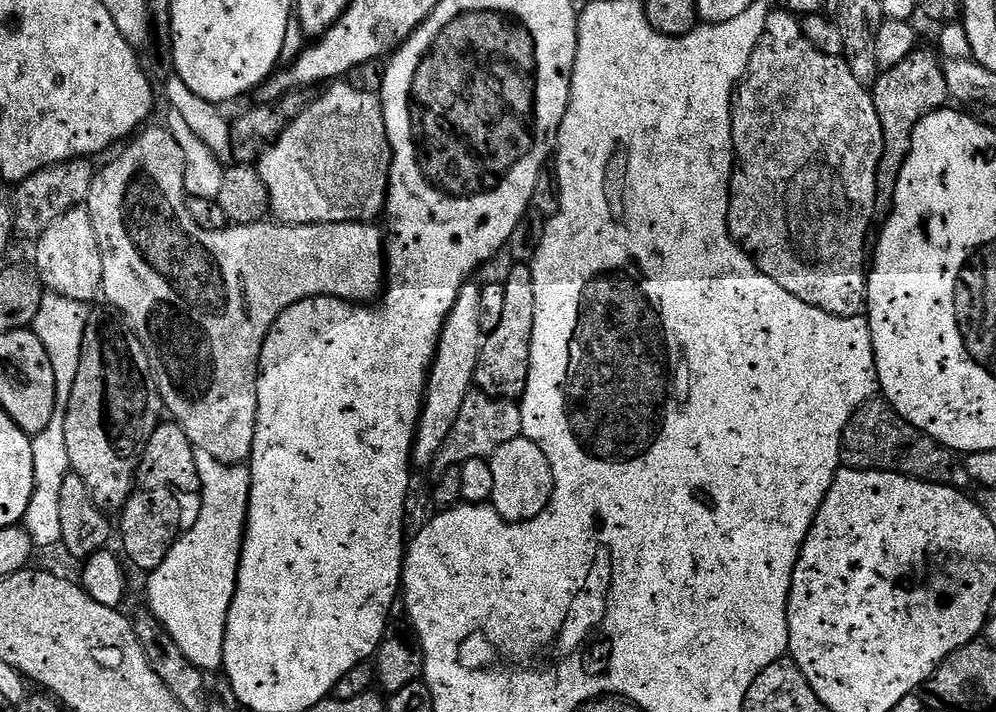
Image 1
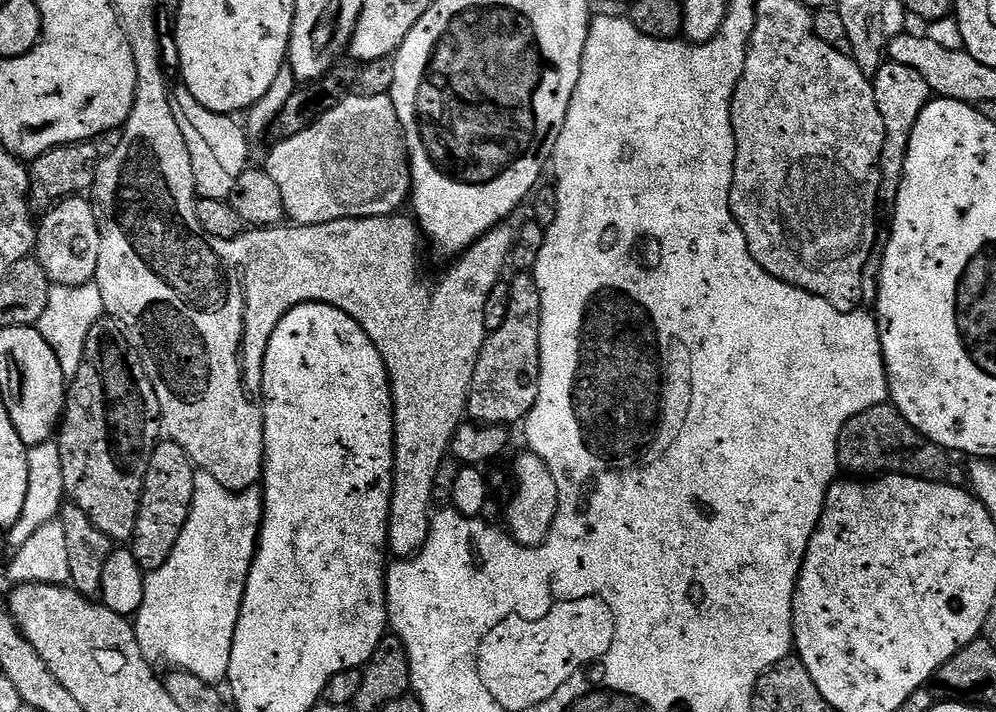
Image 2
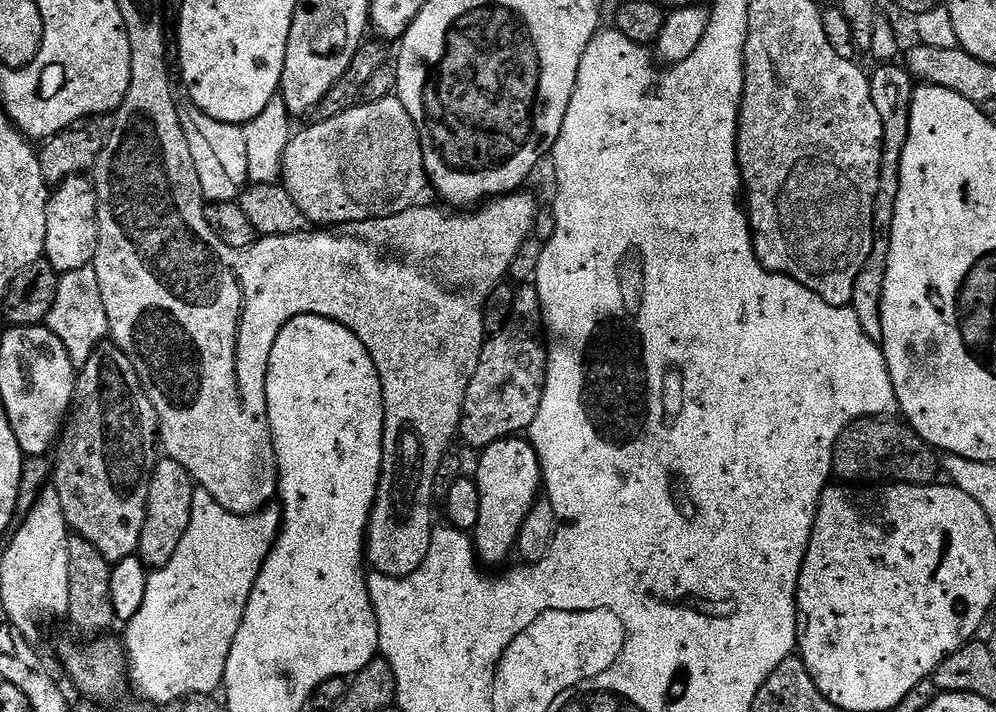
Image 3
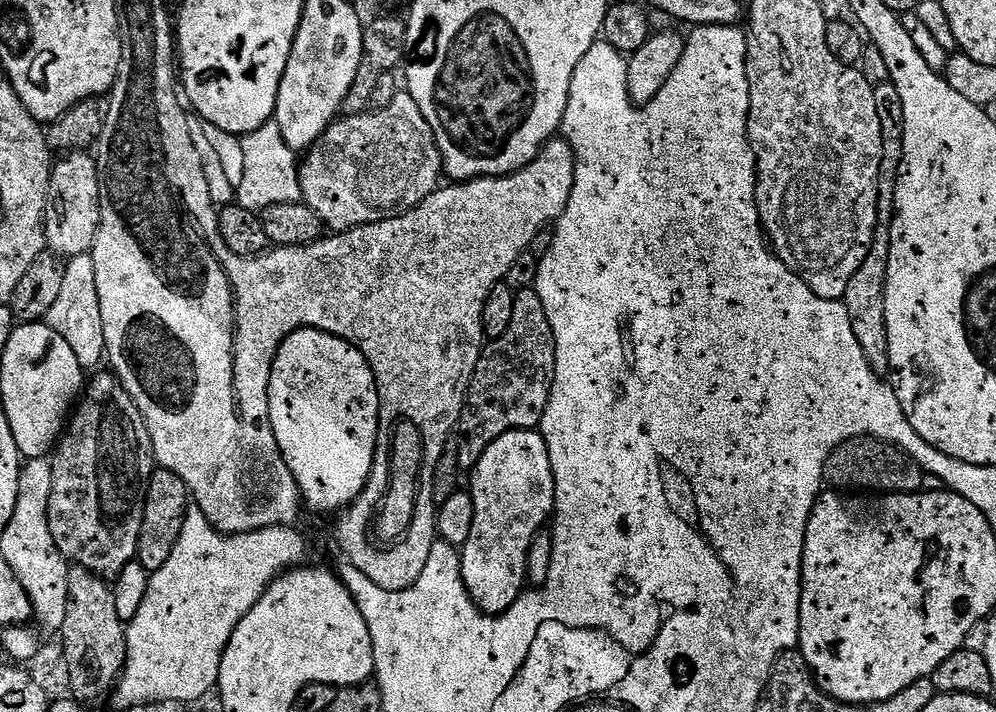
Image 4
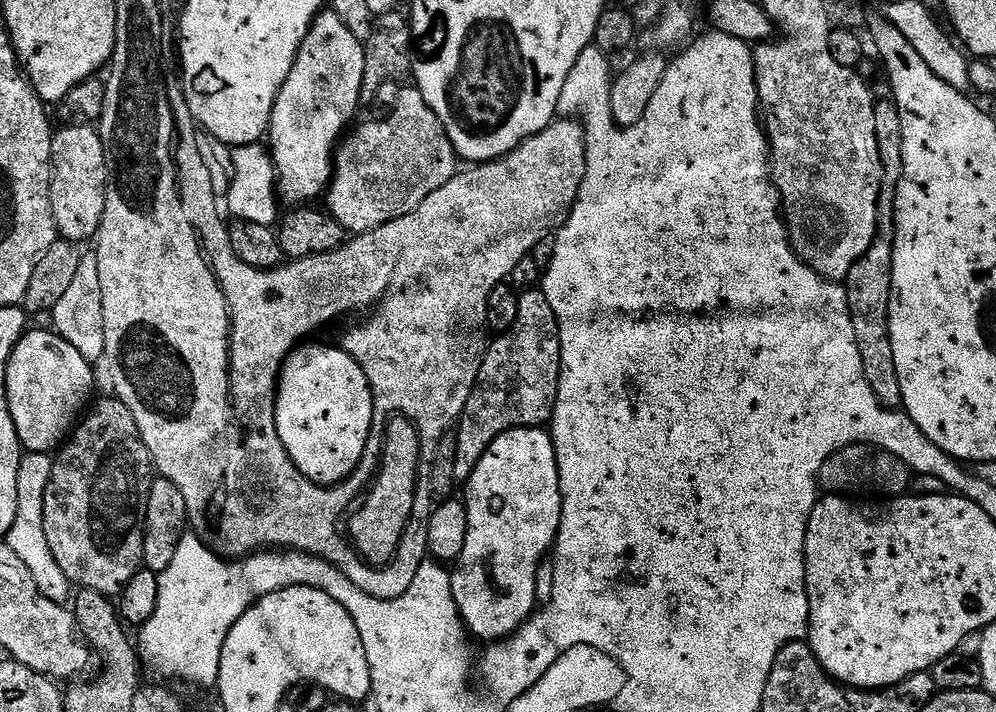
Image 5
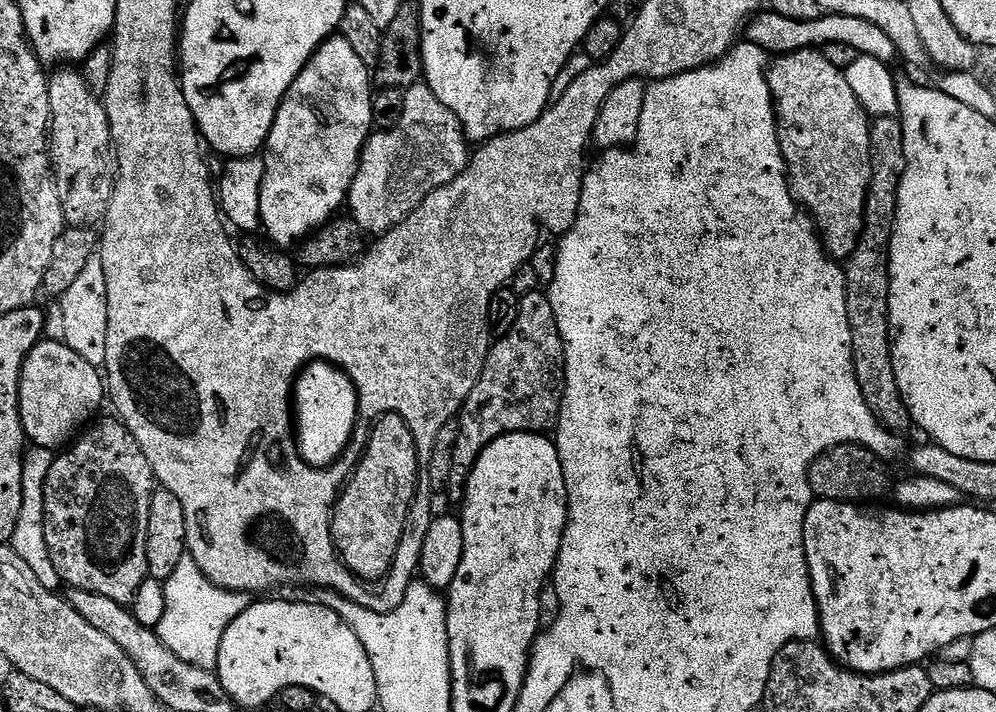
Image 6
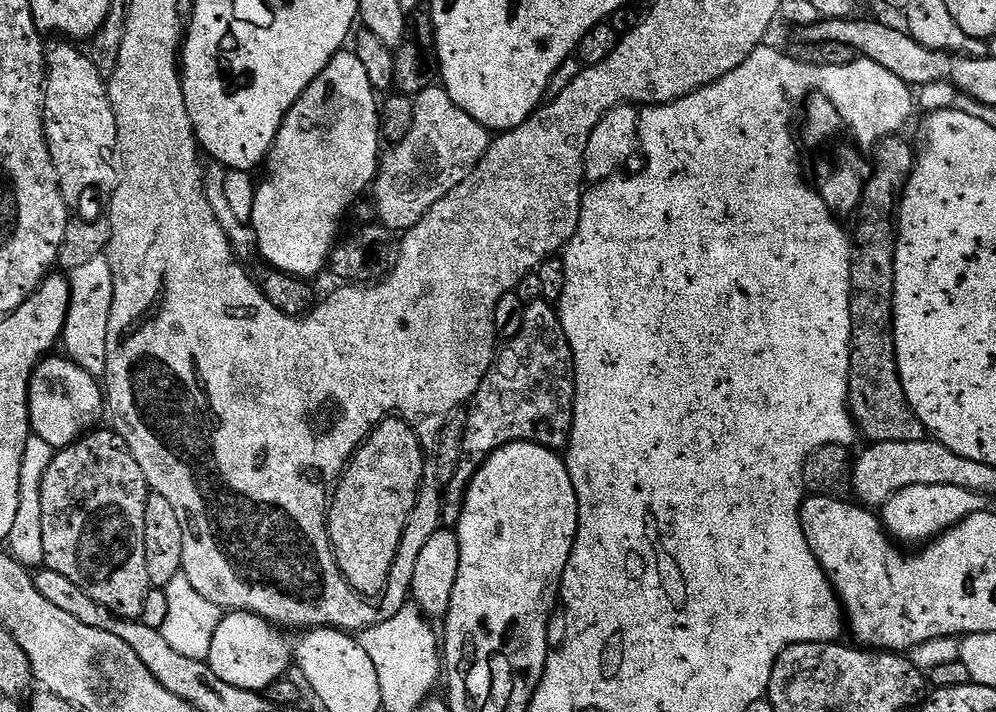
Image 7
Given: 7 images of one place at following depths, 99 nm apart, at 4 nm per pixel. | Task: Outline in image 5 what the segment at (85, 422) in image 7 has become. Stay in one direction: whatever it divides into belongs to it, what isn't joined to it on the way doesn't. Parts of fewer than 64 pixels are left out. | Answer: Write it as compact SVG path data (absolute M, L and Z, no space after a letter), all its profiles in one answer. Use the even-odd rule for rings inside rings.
M34 328L25 331L24 337L18 341L12 351L8 363L8 405L10 414L14 418L21 449L25 453L52 454L69 439L74 425L81 419L86 405L93 399L92 387L95 386L96 380L92 377L93 365L86 358L82 358L82 354L78 354L78 350L70 346L70 342L63 340L55 330L43 332L40 328Z

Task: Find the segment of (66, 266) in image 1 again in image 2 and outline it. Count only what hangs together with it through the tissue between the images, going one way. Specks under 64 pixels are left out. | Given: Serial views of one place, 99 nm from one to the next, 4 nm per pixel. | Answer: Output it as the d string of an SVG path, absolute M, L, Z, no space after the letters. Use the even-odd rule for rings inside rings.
M83 195L71 196L69 200L63 200L49 212L43 213L36 230L34 256L53 284L82 286L93 283L98 270L99 249L98 222L91 199Z

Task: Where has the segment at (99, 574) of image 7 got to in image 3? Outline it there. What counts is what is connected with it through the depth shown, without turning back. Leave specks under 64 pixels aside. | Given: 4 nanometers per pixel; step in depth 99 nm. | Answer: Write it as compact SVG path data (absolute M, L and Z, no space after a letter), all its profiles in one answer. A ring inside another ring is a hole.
M114 343L97 346L94 354L90 354L90 362L79 369L70 415L54 449L54 487L69 529L90 542L90 546L94 546L94 550L98 550L98 554L111 565L127 556L137 555L142 522L146 522L150 478L158 459L159 431L160 419L156 417L154 406L145 394L130 358Z

